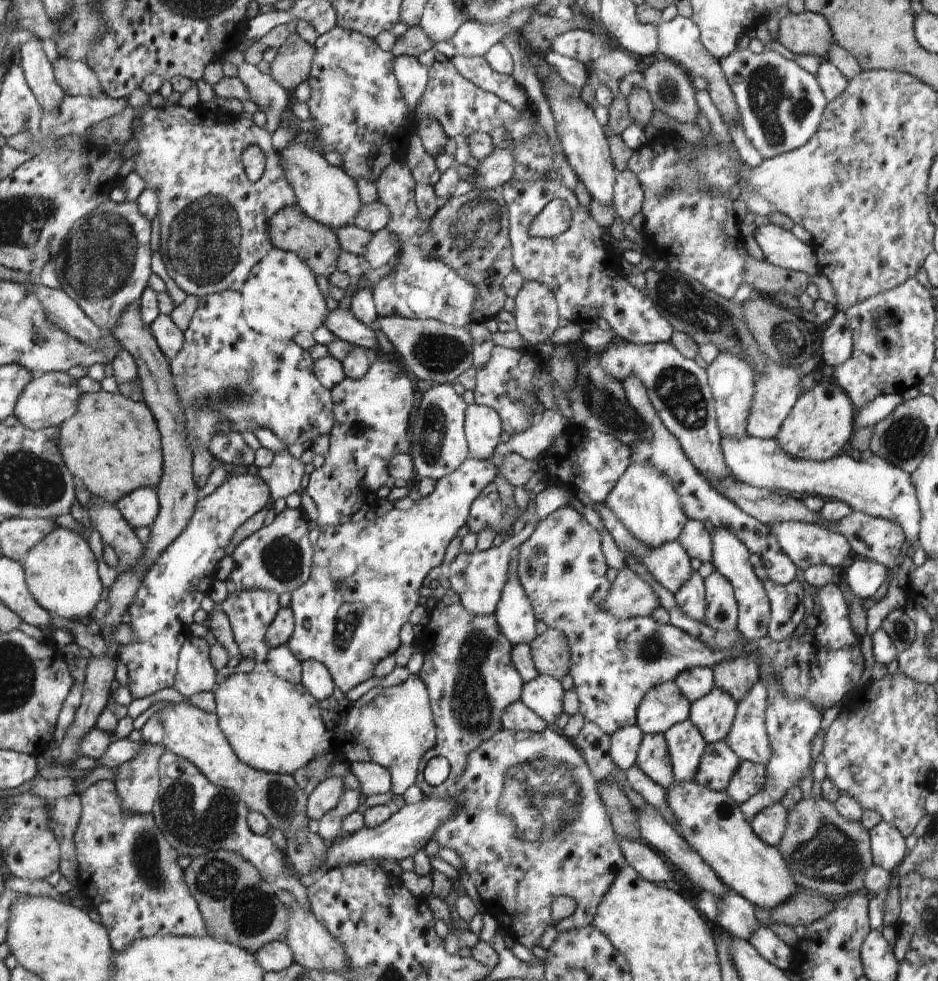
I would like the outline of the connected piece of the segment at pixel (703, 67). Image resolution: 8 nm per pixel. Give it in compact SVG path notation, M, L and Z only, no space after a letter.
M676 15L670 22L665 23L661 21L656 28L658 29L658 51L664 54L664 56L672 58L673 61L678 61L693 77L700 76L700 78L704 78L708 82L708 94L714 106L719 110L725 124L728 128L732 125L737 125L740 113L735 96L727 83L727 78L721 69L719 60L712 56L700 42L698 26L692 22L691 18Z

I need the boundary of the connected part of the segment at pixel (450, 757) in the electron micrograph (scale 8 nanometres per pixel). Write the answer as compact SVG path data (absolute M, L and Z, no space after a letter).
M451 588L445 590L445 594L430 612L429 623L426 625L426 633L430 634L432 644L424 651L424 663L418 676L426 686L433 719L435 722L437 740L436 744L427 752L425 760L434 756L444 756L450 763L448 778L437 786L428 785L424 779L424 773L419 772L416 784L422 789L426 797L446 797L447 790L460 777L463 776L468 755L472 753L484 741L490 741L494 734L503 728L501 716L507 706L513 702L522 700L523 689L526 683L517 670L512 650L511 641L500 630L498 619L494 615L476 616L470 614L464 607L462 599Z

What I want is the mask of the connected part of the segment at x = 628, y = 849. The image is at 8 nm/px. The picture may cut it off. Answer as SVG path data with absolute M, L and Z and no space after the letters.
M620 839L620 845L623 846L623 853L627 858L628 864L633 866L639 874L651 883L663 884L672 880L670 868L662 860L660 854L656 854L650 845L644 846L638 841Z

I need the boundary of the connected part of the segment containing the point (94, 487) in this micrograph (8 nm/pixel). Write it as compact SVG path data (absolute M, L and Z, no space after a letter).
M103 389L96 393L81 394L78 400L76 414L72 416L71 420L65 421L63 425L60 426L60 431L60 443L63 450L63 458L67 463L67 468L72 472L72 475L75 475L84 482L84 486L90 491L94 498L98 497L109 503L115 504L122 497L126 497L127 494L134 492L136 489L150 487L151 489L157 490L158 486L160 486L163 476L162 435L159 433L158 423L155 421L151 409L144 401L134 401L125 397L122 393L109 393Z

